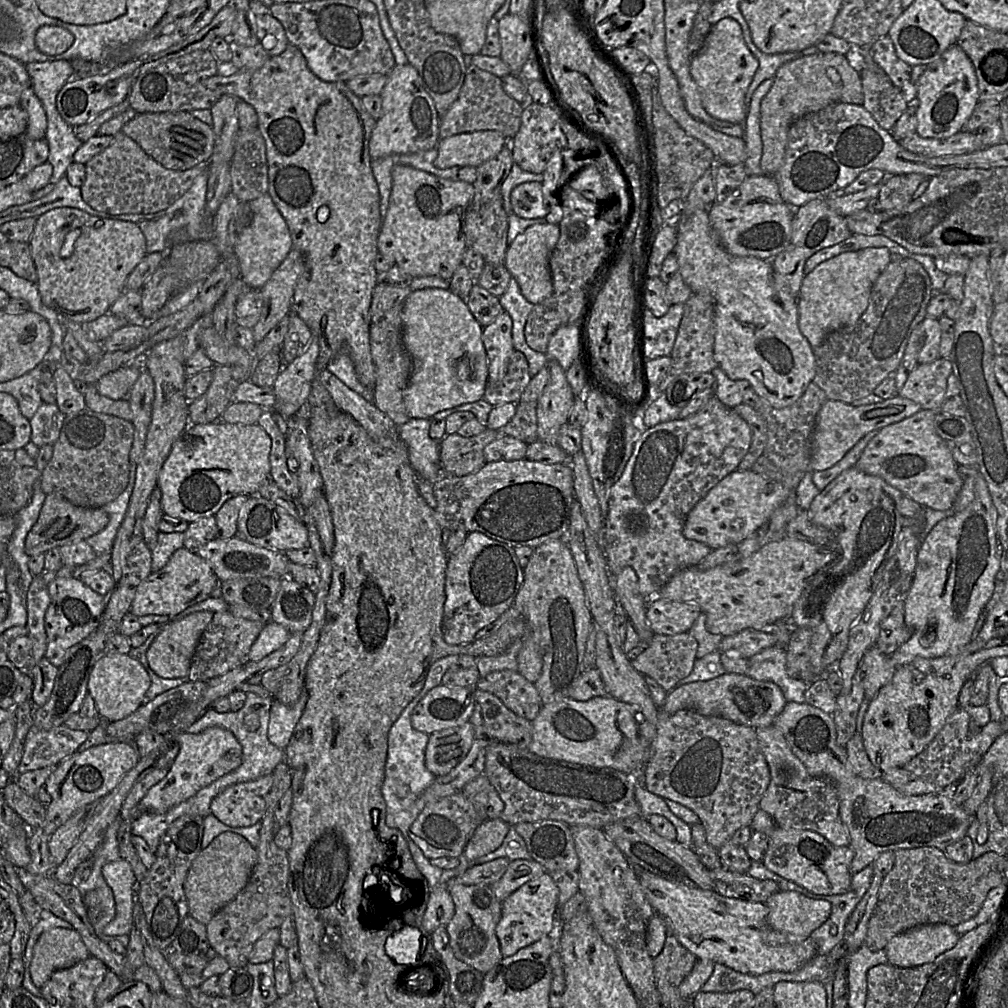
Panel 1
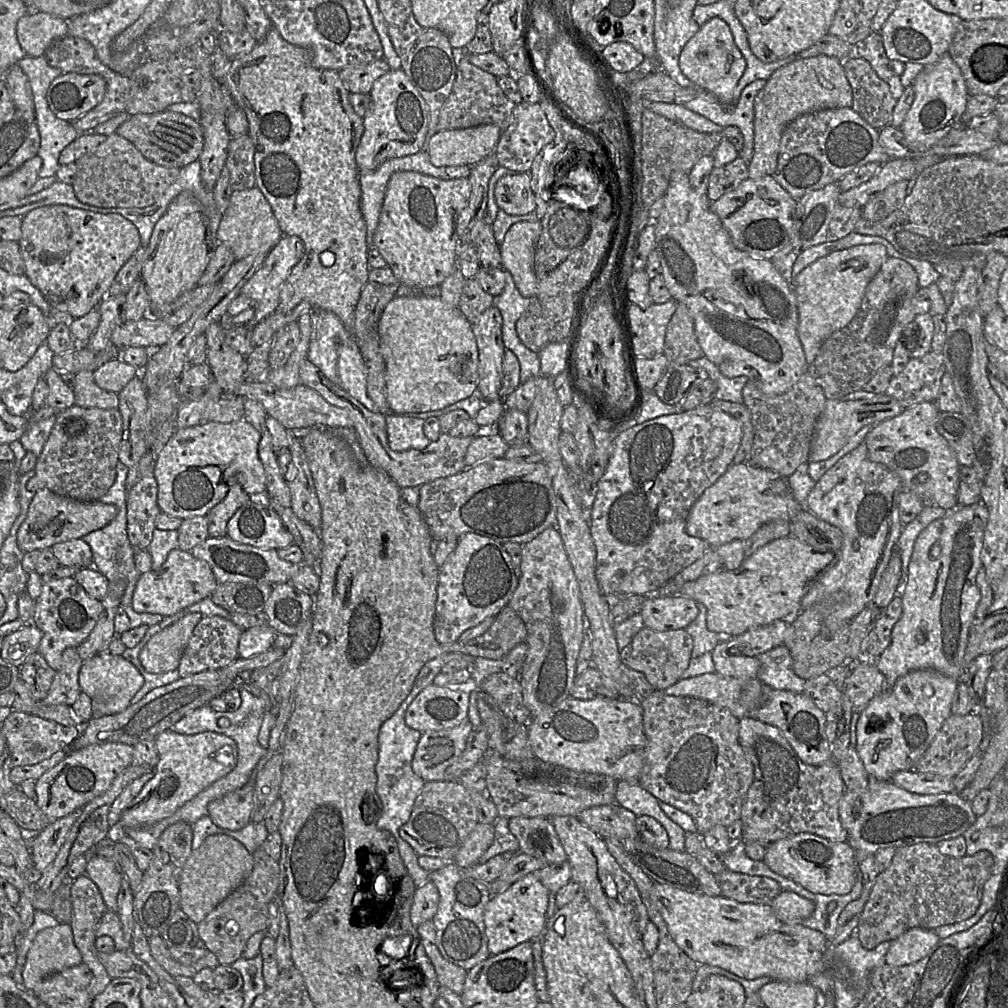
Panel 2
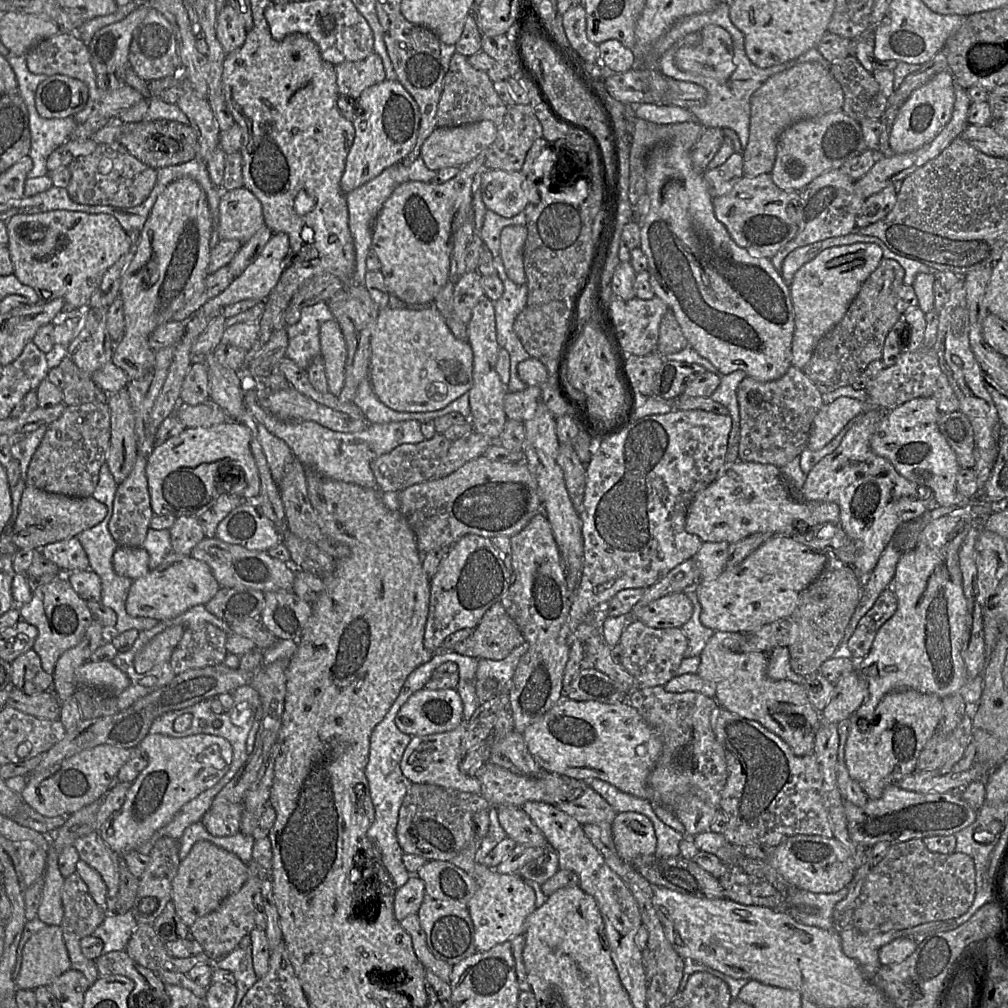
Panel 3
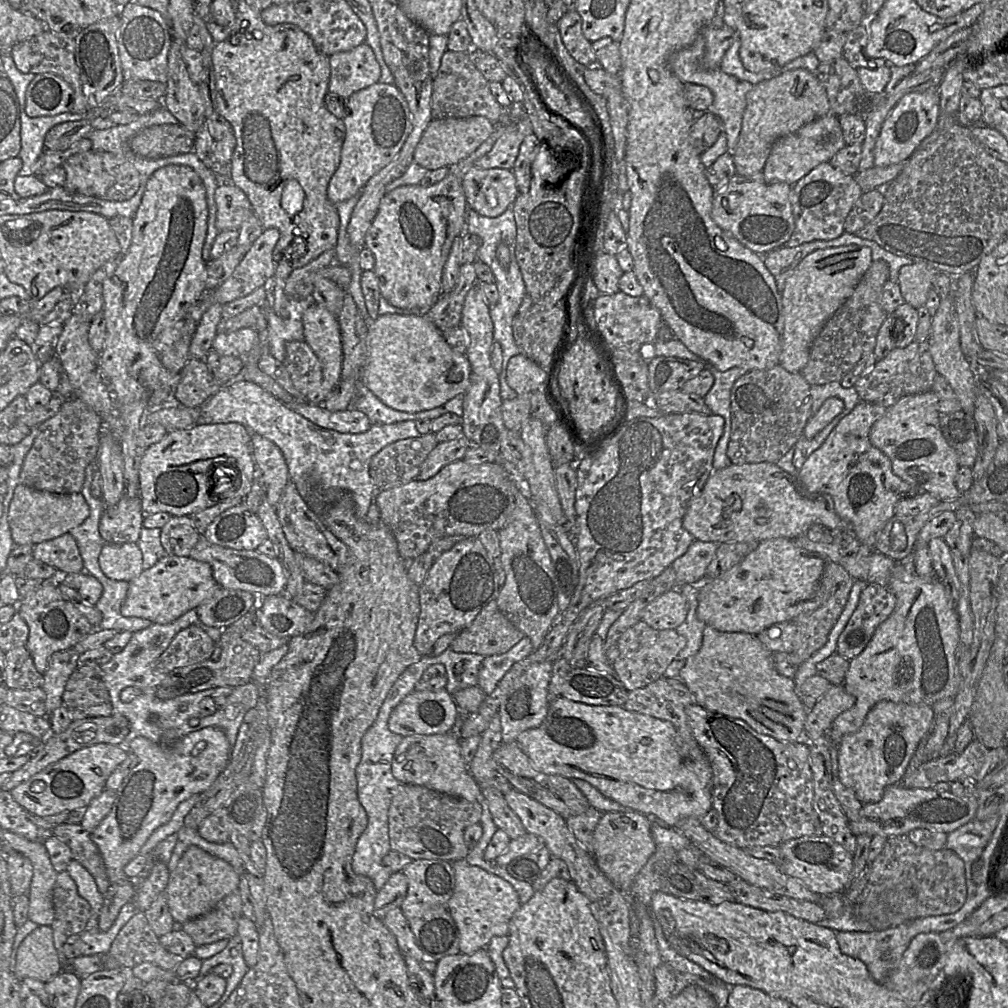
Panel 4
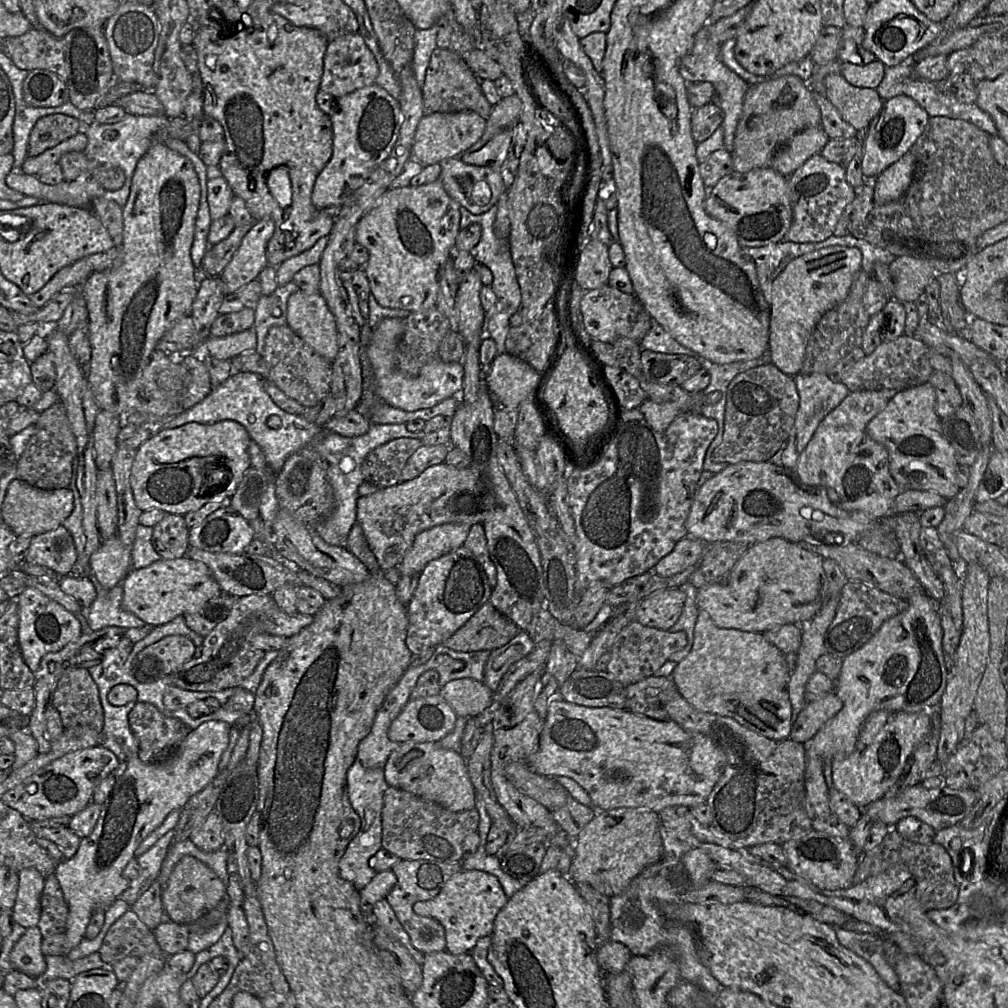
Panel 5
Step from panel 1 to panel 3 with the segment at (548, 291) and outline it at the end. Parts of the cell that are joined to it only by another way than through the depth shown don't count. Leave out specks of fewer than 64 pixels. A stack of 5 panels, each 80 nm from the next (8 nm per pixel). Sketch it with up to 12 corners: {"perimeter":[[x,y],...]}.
{"perimeter":[[524,225],[505,227],[500,258],[508,277],[527,285]]}

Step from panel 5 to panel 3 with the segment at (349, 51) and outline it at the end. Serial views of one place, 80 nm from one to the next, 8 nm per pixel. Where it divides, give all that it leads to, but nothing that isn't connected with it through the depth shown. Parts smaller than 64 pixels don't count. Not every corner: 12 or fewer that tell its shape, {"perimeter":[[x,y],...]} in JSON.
{"perimeter":[[375,51],[335,65],[339,94],[357,99],[385,80]]}

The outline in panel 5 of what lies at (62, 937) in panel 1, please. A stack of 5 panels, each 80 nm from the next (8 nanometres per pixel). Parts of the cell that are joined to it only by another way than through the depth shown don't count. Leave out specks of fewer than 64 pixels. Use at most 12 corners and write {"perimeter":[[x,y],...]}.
{"perimeter":[[28,928],[11,952],[21,973],[40,978],[47,969],[43,936]]}

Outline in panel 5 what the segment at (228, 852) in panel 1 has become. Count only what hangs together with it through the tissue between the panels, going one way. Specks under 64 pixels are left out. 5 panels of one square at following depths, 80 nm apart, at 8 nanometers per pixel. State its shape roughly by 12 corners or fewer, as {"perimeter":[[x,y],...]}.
{"perimeter":[[193,856],[162,891],[169,920],[187,925],[226,897],[226,883]]}

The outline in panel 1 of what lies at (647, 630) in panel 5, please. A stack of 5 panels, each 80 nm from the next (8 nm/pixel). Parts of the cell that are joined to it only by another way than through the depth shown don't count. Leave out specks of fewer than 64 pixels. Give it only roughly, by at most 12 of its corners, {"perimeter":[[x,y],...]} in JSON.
{"perimeter":[[654,634],[631,664],[668,692],[692,672],[697,640]]}

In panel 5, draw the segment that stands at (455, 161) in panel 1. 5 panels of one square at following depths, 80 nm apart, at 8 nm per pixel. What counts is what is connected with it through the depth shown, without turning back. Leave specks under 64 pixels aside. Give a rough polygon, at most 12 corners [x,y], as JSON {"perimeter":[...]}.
{"perimeter":[[472,111],[419,121],[412,158],[424,166],[458,158],[483,135]]}

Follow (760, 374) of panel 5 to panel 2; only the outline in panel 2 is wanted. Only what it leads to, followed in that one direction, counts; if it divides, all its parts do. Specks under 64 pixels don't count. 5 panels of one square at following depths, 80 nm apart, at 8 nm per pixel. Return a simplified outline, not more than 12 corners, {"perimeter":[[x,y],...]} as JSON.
{"perimeter":[[805,373],[787,392],[749,380],[748,463],[788,479],[808,462],[827,400]]}

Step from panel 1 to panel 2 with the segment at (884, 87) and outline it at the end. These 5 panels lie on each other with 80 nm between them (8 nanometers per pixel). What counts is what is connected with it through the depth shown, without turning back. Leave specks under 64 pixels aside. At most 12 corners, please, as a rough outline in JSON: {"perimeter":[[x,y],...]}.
{"perimeter":[[863,58],[842,65],[851,109],[877,130],[890,125],[897,99]]}

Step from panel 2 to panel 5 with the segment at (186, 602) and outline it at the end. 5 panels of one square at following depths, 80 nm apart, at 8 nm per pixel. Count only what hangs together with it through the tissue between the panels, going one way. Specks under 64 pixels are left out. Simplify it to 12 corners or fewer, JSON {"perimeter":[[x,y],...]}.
{"perimeter":[[187,556],[132,569],[124,610],[152,626],[223,592]]}

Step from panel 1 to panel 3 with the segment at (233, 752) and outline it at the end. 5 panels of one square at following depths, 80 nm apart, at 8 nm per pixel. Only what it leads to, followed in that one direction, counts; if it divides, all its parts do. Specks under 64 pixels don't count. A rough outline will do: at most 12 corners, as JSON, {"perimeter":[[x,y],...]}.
{"perimeter":[[205,733],[148,734],[148,764],[98,832],[138,850],[233,761]]}

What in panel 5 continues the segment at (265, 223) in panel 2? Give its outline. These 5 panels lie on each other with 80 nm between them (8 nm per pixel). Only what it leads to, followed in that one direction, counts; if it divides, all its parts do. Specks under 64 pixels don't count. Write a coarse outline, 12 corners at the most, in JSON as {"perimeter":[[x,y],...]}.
{"perimeter":[[207,167],[209,215],[229,214],[235,195],[217,167]]}

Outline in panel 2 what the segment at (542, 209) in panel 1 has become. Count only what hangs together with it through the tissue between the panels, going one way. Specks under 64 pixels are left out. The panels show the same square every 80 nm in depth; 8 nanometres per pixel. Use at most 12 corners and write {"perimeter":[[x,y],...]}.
{"perimeter":[[529,173],[495,183],[493,198],[512,216],[536,210]]}

